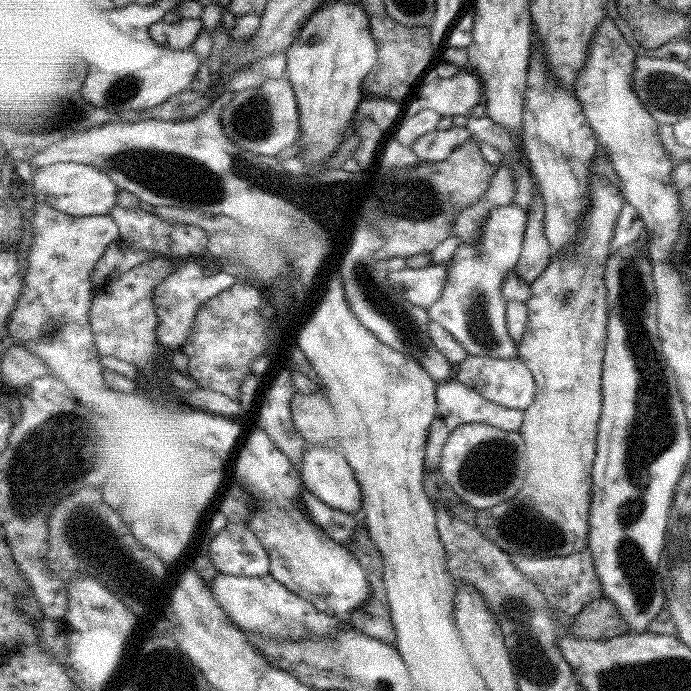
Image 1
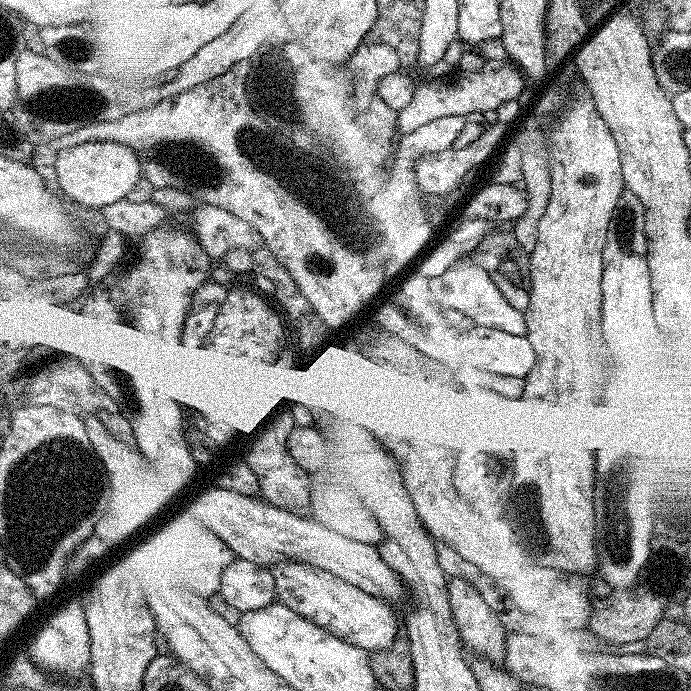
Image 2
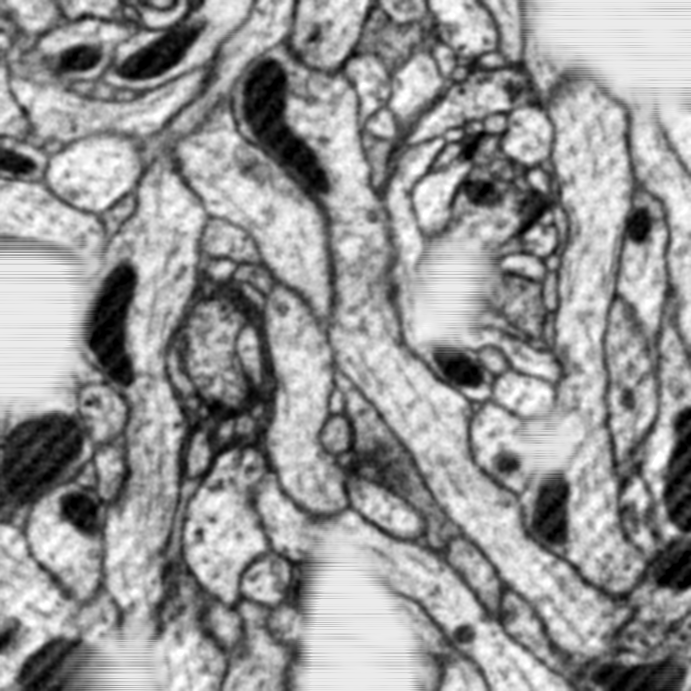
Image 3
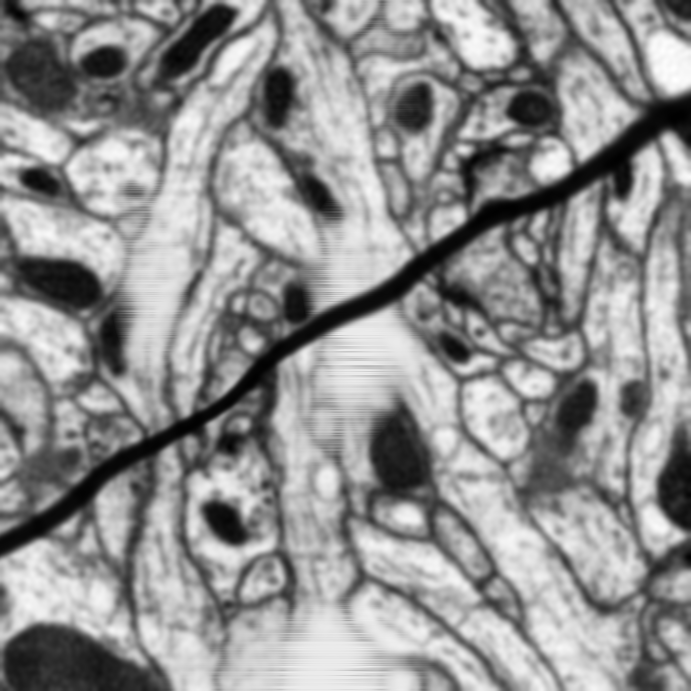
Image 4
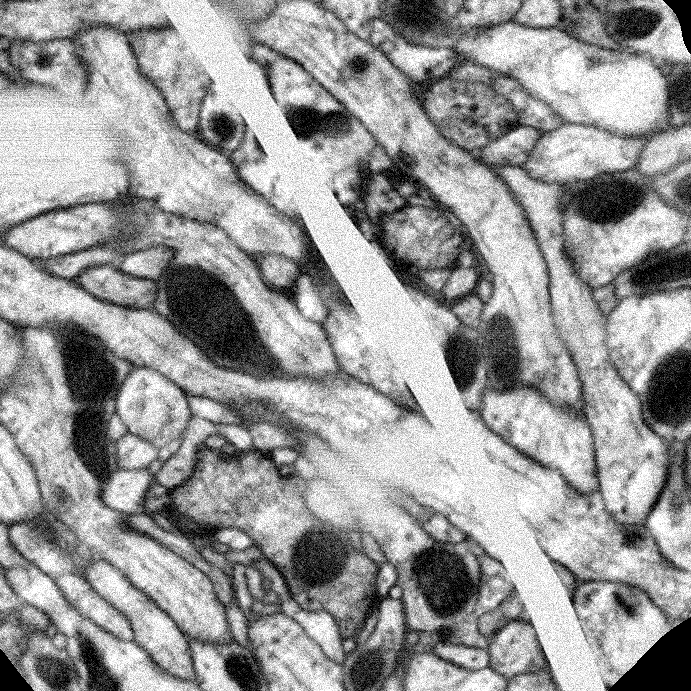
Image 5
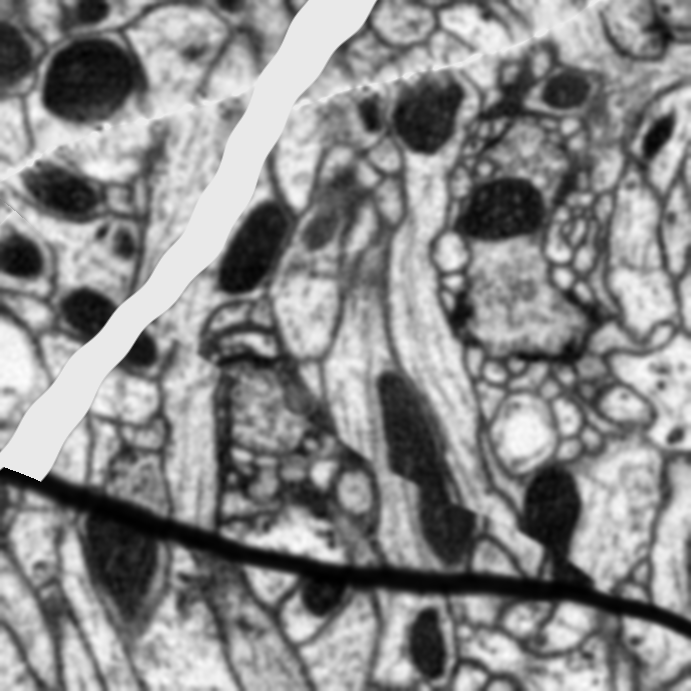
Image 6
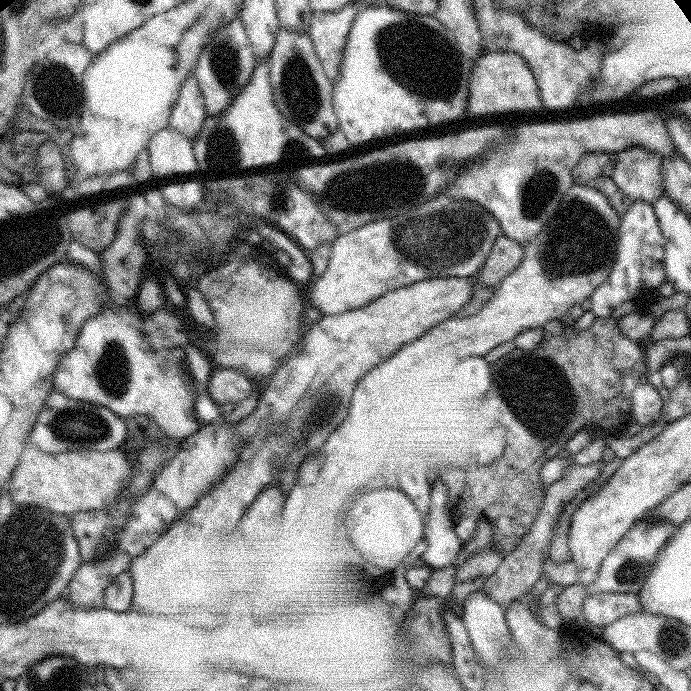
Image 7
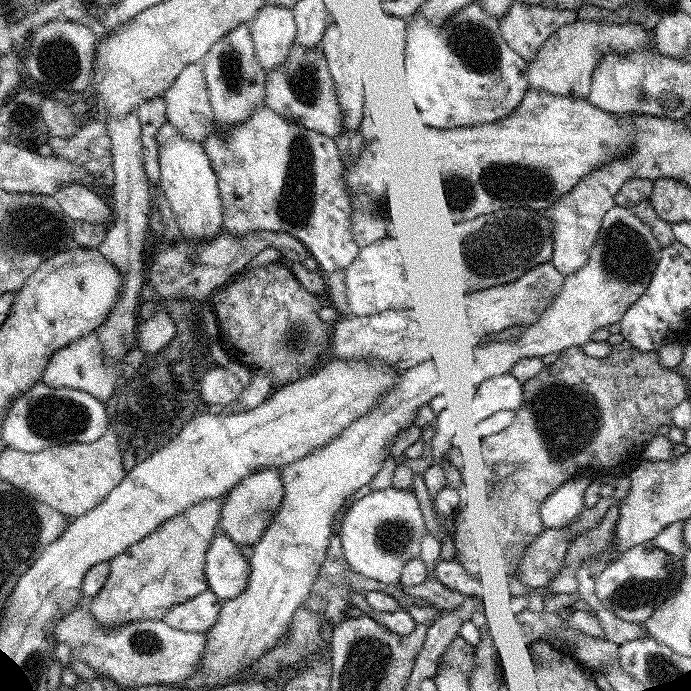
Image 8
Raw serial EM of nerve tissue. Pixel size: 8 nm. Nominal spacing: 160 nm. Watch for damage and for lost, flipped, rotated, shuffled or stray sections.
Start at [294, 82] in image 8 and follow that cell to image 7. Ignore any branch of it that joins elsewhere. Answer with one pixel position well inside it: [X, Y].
[302, 91]

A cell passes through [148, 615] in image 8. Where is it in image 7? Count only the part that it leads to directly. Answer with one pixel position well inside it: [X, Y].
[308, 399]

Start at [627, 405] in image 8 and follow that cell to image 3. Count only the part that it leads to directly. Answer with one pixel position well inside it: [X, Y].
[487, 215]

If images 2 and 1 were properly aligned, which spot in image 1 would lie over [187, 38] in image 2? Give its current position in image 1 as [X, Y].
[178, 69]

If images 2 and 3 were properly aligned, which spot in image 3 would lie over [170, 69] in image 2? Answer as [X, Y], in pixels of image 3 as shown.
[152, 91]

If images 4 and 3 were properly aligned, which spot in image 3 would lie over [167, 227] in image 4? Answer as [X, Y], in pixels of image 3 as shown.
[158, 212]

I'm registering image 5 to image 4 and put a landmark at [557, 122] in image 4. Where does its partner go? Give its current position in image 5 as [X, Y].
[352, 666]

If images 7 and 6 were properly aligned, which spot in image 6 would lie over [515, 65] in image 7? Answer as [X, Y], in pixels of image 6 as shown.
[156, 6]

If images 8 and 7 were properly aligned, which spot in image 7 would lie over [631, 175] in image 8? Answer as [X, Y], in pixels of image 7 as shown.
[589, 146]

